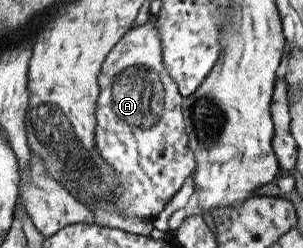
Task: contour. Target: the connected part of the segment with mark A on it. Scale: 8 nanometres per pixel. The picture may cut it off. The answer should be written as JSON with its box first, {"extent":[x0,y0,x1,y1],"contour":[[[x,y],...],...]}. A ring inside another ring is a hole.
{"extent":[95,22,195,218],"contour":[[[146,22],[130,28],[108,53],[97,77],[99,96],[95,107],[95,149],[102,160],[114,168],[120,180],[114,193],[115,211],[132,218],[157,217],[195,171],[194,155],[189,148],[183,116],[184,97],[163,66],[160,40],[155,23]]]}

